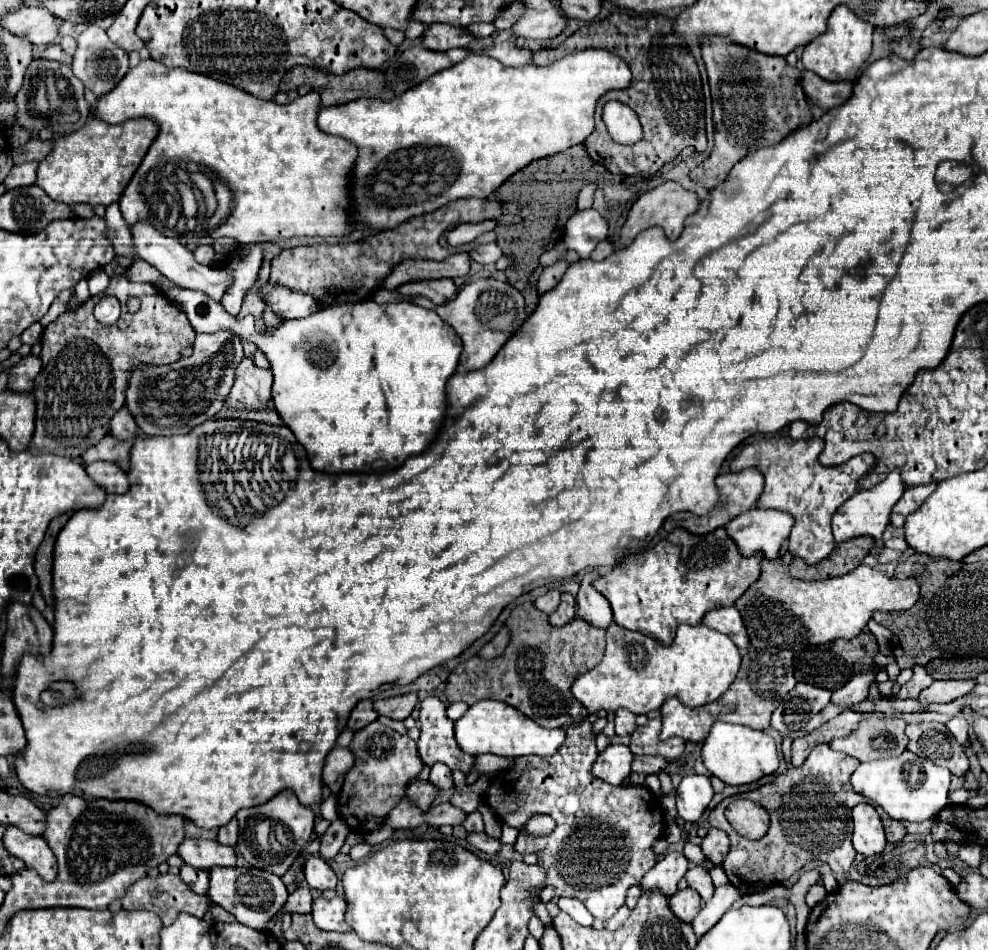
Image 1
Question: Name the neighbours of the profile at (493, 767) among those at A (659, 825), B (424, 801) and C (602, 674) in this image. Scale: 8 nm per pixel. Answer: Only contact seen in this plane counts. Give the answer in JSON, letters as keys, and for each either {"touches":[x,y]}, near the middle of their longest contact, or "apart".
{"A":{"touches":[505,770]},"B":"apart","C":"apart"}

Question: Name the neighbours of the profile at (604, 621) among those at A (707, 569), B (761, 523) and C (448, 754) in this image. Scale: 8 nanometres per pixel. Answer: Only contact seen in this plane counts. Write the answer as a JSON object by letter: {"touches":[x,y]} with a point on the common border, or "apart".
{"A":{"touches":[602,595]},"B":"apart","C":"apart"}

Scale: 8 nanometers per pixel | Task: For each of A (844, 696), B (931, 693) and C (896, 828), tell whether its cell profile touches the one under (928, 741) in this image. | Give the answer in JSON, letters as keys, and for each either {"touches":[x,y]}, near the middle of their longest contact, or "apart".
{"A":"apart","B":"apart","C":"apart"}

